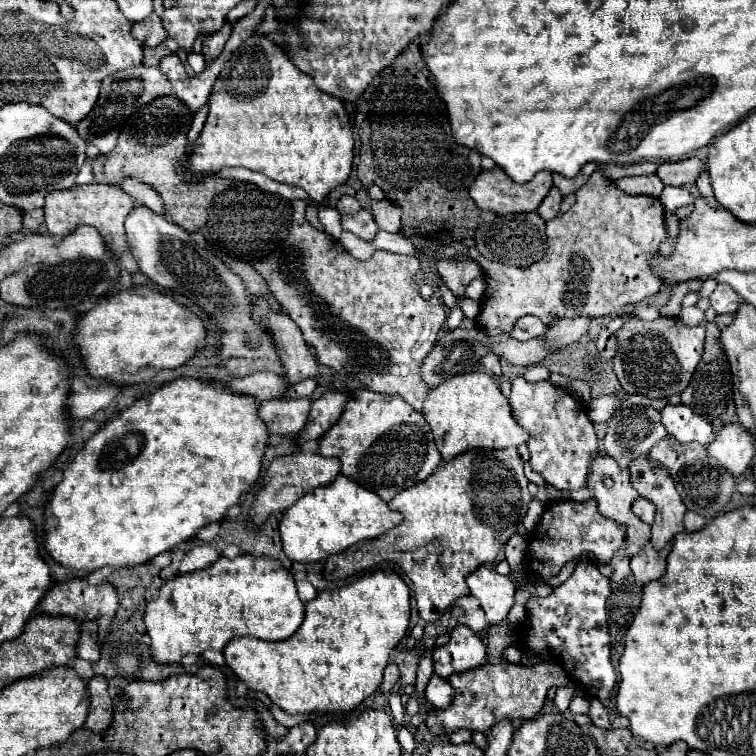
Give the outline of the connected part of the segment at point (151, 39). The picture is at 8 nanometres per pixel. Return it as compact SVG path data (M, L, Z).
M153 12L143 22L133 24L131 34L135 40L139 40L143 46L157 46L167 38L167 32L161 26L161 18Z

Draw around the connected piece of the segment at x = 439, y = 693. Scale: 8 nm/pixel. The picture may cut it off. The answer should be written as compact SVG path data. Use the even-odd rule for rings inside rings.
M433 676L433 678L429 680L429 684L427 684L425 696L427 696L427 700L431 702L431 706L433 706L435 710L441 710L441 708L445 708L445 706L451 704L451 698L453 698L455 694L453 694L453 690L451 690L451 686L449 686L447 680L441 680L441 678Z

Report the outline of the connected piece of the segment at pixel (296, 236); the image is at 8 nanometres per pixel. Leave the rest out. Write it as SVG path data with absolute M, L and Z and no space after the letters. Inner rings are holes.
M293 200L293 224L291 224L291 228L289 228L287 238L283 240L283 246L279 246L279 250L275 250L275 254L271 254L271 258L259 258L259 262L251 262L251 266L253 266L253 268L257 270L257 274L267 282L269 292L281 302L281 306L287 310L287 314L291 316L291 320L299 324L299 328L301 328L301 332L303 332L303 336L305 336L305 342L315 348L317 360L319 360L321 364L325 364L325 366L329 366L329 368L333 368L333 370L337 370L337 372L343 372L345 366L351 366L353 372L349 374L349 378L355 378L355 380L363 382L369 390L375 390L375 392L399 394L399 396L403 396L403 400L409 402L415 410L421 410L421 408L423 408L423 402L425 402L425 398L427 398L429 388L421 382L419 366L421 366L423 358L427 356L427 352L433 350L433 346L435 346L435 342L437 342L437 334L439 334L439 330L441 330L443 324L445 324L447 314L445 314L443 302L441 302L439 298L435 298L435 296L425 300L425 298L419 294L417 284L411 280L413 274L421 274L421 272L419 272L421 264L419 264L419 260L417 260L415 256L407 258L407 256L403 256L403 254L399 256L399 254L391 254L391 252L383 252L383 250L381 250L381 252L375 252L369 260L351 258L351 254L347 254L347 250L343 250L343 246L341 246L339 242L333 242L333 238L331 238L329 234L319 232L317 228L313 228L313 226L305 220L305 212L303 212L305 206L307 206L307 202L303 202L303 200Z

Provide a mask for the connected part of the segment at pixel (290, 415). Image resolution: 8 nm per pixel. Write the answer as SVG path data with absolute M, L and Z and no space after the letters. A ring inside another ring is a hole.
M309 396L267 400L259 404L259 416L271 434L299 434L307 422L311 404Z

